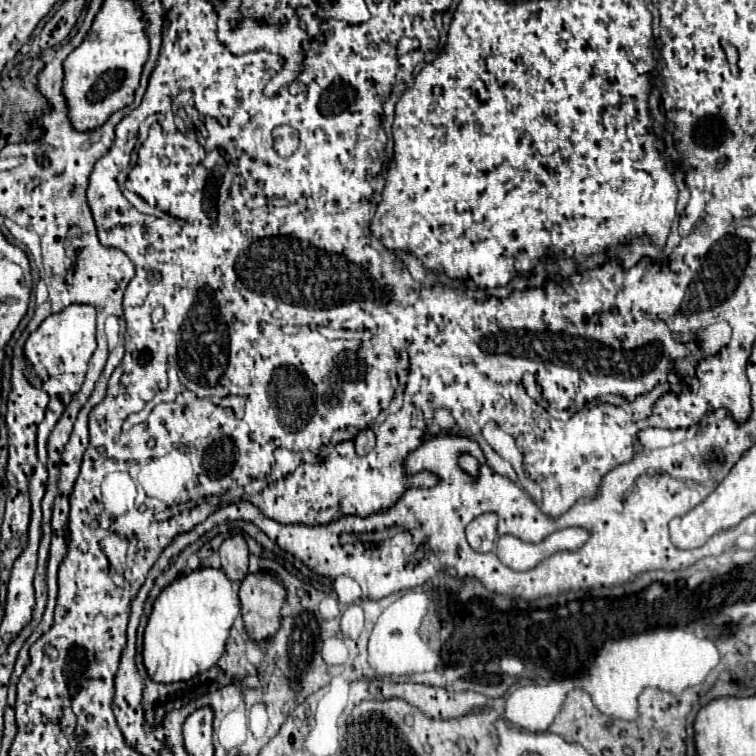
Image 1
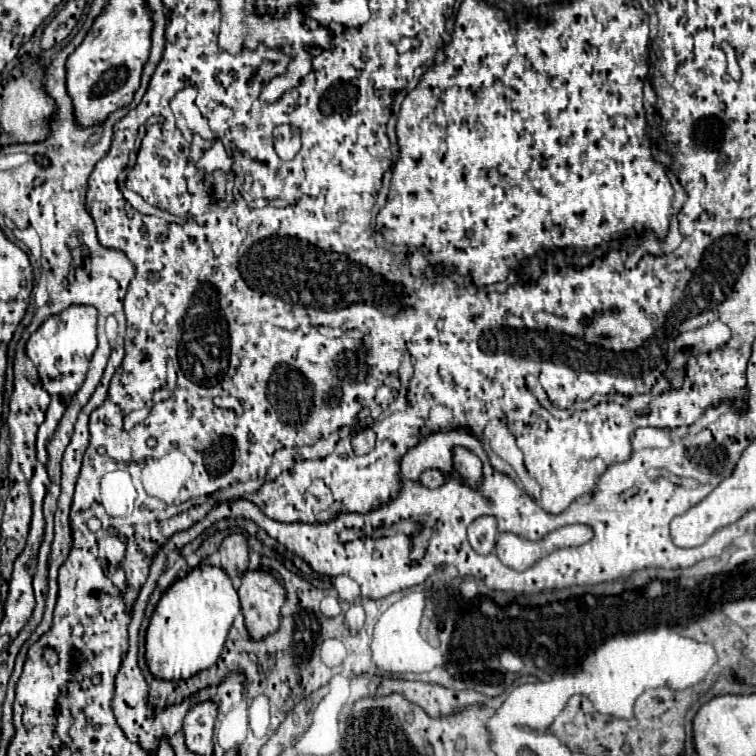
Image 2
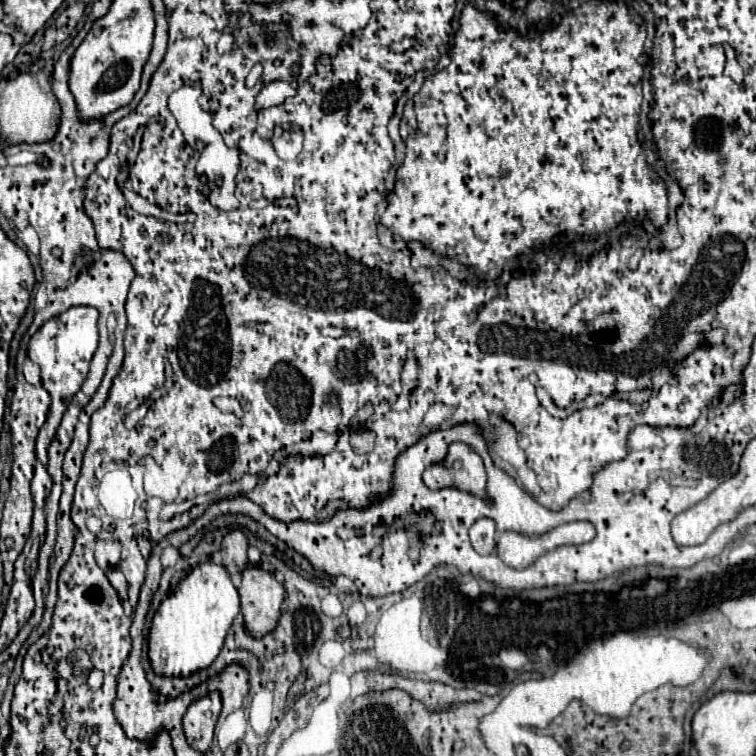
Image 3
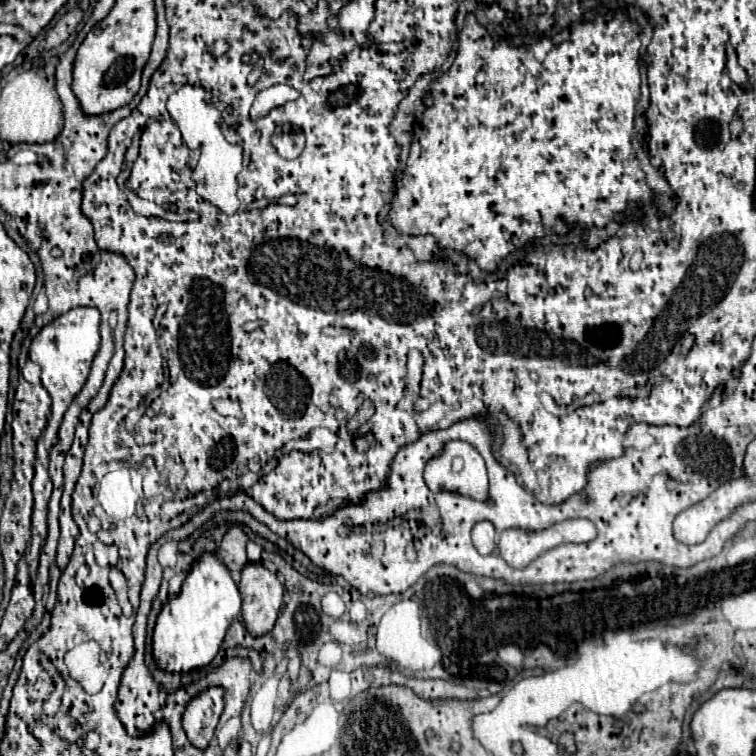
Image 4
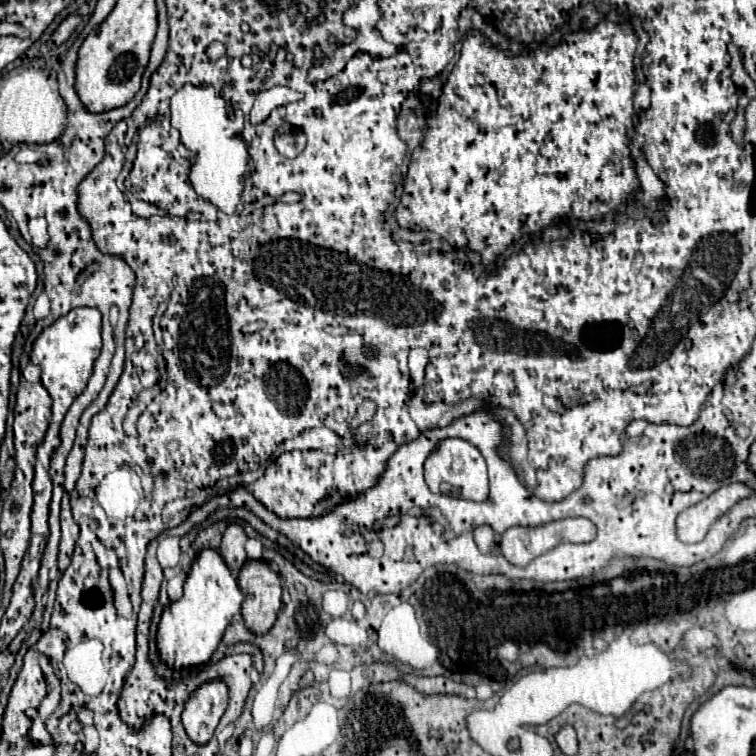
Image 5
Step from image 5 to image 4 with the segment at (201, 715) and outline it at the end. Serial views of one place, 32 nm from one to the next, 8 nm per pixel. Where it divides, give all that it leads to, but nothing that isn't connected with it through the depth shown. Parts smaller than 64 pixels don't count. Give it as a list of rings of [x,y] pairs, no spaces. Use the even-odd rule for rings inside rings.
[[[210,686],[188,702],[186,712],[182,716],[182,724],[188,740],[196,748],[206,748],[210,744],[222,710],[224,710],[222,686]]]

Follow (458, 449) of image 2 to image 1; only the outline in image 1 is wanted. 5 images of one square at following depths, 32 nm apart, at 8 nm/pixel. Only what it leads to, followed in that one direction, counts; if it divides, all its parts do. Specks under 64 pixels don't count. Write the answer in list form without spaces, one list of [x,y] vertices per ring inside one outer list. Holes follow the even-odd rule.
[[[462,452],[462,454],[458,456],[458,466],[460,466],[466,474],[470,474],[470,476],[478,476],[478,468],[480,468],[480,464],[478,464],[478,460],[476,460],[472,454]]]

